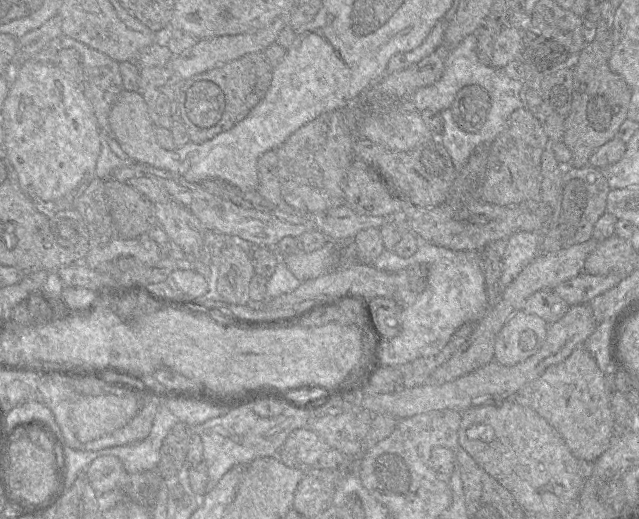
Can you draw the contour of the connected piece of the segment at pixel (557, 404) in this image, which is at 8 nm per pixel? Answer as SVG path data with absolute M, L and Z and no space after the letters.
M584 346L564 361L548 367L532 383L531 408L563 438L570 452L583 464L592 464L609 447L614 436L614 418L606 392L604 373Z

